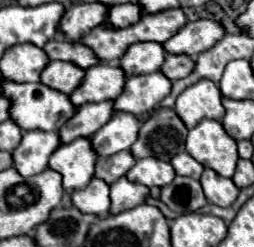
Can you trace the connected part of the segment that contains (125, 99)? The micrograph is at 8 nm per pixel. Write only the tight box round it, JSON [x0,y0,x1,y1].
[114,71,170,115]

